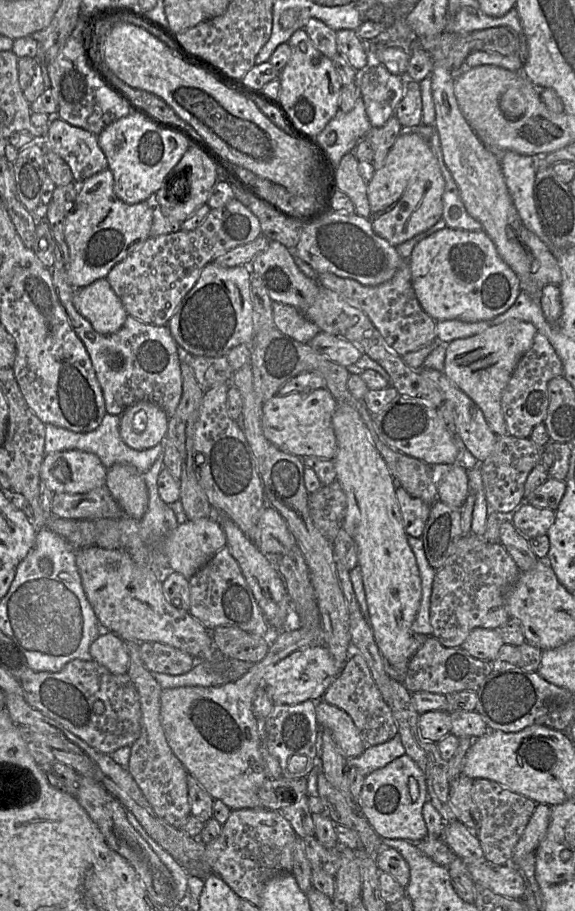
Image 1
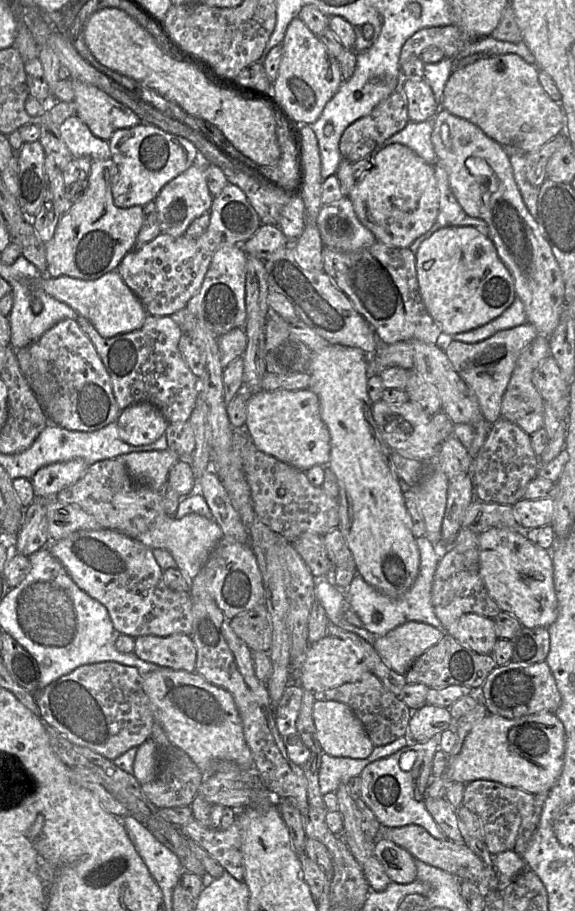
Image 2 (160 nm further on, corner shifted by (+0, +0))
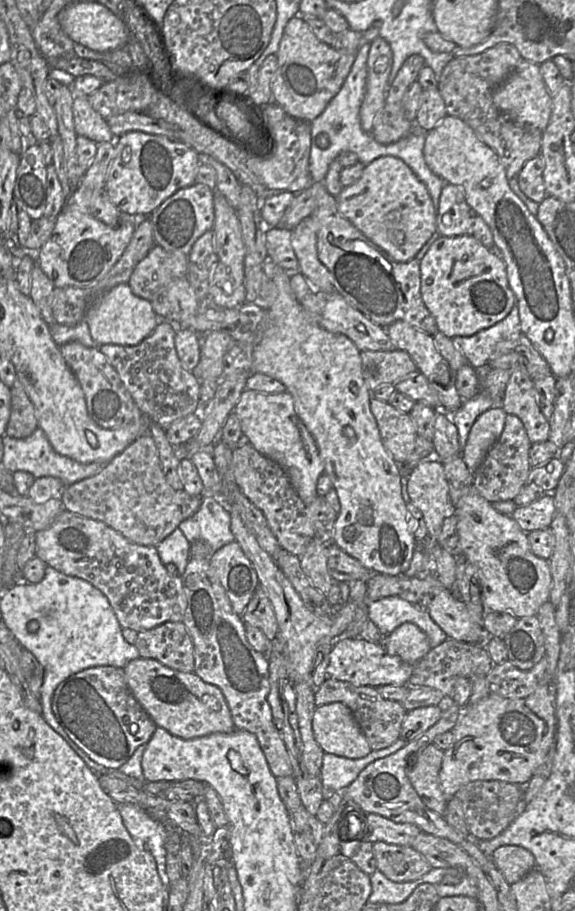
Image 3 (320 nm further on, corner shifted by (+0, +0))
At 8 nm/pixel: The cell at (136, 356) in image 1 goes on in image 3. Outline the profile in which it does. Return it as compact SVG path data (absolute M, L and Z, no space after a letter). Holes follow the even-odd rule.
M161 319L154 331L137 345L99 346L141 412L165 429L173 421L201 410L201 381L181 363L175 347L176 332L175 324Z

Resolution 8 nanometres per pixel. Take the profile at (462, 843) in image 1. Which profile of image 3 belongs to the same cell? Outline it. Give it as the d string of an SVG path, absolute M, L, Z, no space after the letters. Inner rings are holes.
M434 744L409 756L406 775L423 803L439 815L444 815L448 799L441 791L439 773L444 751Z

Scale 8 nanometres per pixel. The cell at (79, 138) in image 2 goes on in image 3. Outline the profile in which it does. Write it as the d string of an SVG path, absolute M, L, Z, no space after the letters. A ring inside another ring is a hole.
M76 95L72 107L75 132L97 144L101 142L114 143L115 137L103 118L95 111L88 101L88 95Z

